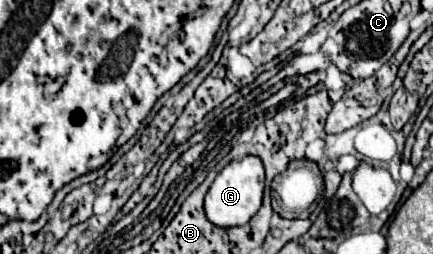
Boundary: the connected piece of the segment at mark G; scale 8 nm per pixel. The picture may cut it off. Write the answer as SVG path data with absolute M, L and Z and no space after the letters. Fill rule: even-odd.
M248 155L244 159L230 161L214 179L210 185L206 197L204 197L204 213L206 219L222 229L238 227L248 223L262 205L262 193L264 193L264 167L262 161L254 155Z

